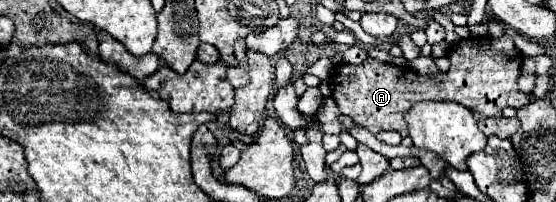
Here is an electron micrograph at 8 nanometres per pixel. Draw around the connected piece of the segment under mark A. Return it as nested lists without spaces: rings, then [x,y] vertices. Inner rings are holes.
[[[509,35],[501,39],[463,39],[449,49],[449,59],[451,67],[439,81],[421,77],[409,67],[395,67],[375,59],[365,61],[361,67],[345,63],[331,71],[331,95],[343,115],[353,117],[353,121],[365,129],[373,129],[373,135],[383,129],[395,129],[401,137],[407,137],[405,115],[419,101],[457,101],[483,117],[501,117],[505,107],[521,109],[529,103],[529,97],[517,89],[517,79],[521,75],[521,53]]]

